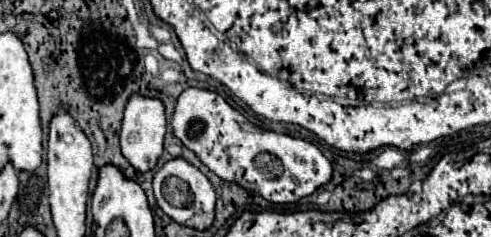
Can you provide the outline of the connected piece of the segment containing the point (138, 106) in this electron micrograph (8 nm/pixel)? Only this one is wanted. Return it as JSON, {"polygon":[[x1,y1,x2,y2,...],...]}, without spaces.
{"polygon":[[135,93,125,107,123,117,123,129,121,129,121,151,127,157,127,161,137,171,149,171,155,167,157,159,163,153,163,139,165,139,165,105,161,99,153,97,141,97]]}

